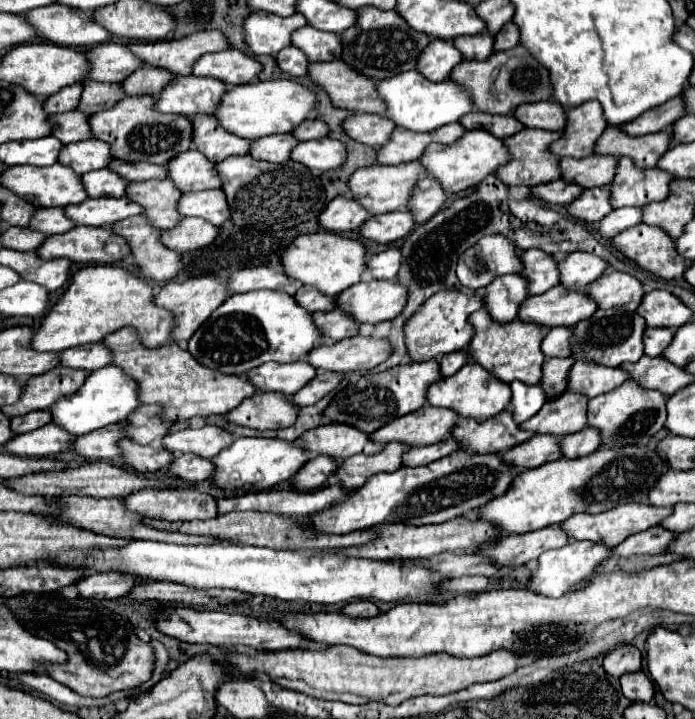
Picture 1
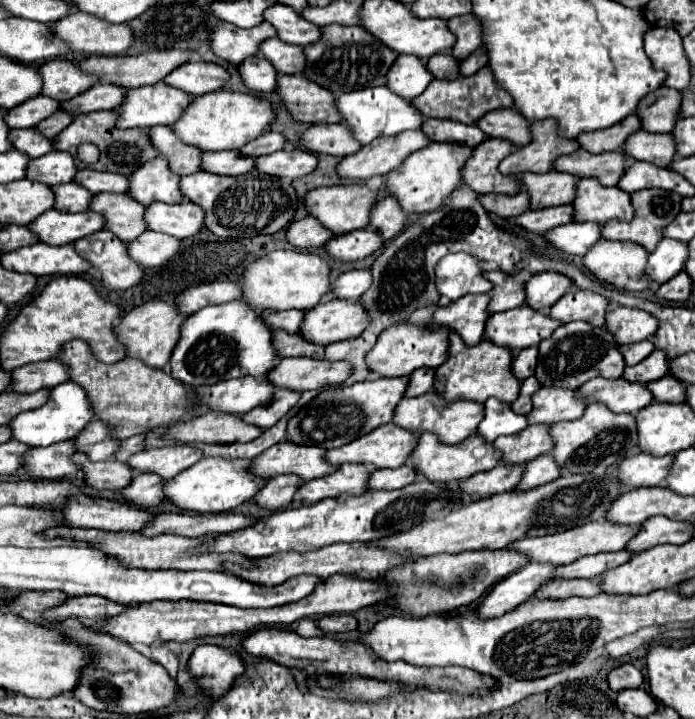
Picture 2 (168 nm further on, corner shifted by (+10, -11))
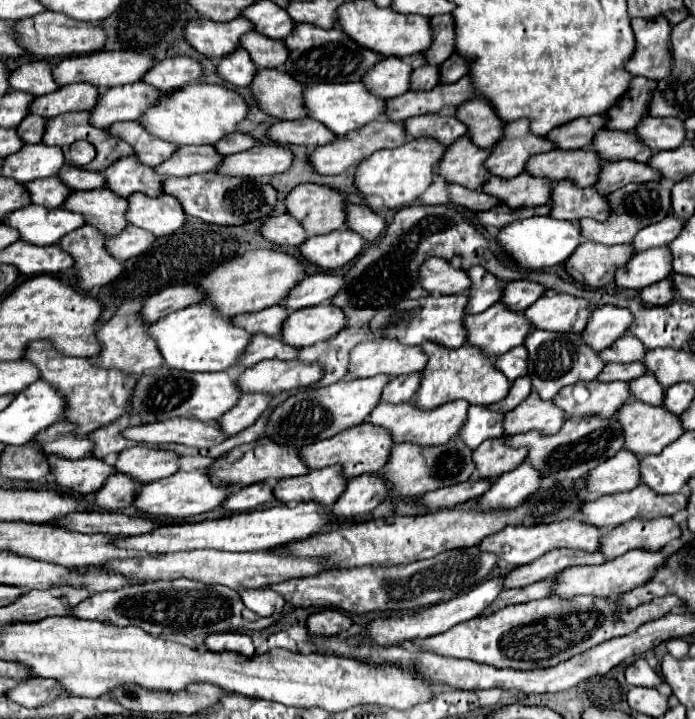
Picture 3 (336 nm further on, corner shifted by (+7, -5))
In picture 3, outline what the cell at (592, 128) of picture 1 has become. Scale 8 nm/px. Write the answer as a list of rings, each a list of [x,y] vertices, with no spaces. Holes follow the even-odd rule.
[[[514,120],[504,124],[504,136],[490,150],[484,168],[500,178],[514,178],[524,172],[526,160],[540,152],[554,150],[554,144],[544,136],[536,136],[528,128],[528,120]]]

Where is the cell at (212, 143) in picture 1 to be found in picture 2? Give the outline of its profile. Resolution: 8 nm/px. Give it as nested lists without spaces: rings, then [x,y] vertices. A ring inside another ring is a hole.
[[[153,126],[149,128],[149,136],[153,146],[161,152],[161,156],[169,160],[169,166],[173,168],[173,172],[185,176],[185,174],[195,174],[203,170],[201,150],[177,140],[177,134],[173,132],[171,126]]]

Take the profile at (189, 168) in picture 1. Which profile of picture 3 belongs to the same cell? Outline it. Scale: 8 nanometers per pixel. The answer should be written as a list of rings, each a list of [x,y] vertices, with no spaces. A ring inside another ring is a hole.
[[[136,156],[116,160],[108,170],[102,170],[106,188],[114,194],[128,198],[134,192],[142,192],[148,196],[162,194],[164,178],[158,176],[150,166],[138,162]]]

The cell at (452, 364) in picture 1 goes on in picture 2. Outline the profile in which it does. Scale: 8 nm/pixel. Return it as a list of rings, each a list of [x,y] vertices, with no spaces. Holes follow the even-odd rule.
[[[421,368],[421,370],[413,372],[405,396],[421,396],[421,394],[429,392],[433,388],[433,380],[435,380],[433,372],[435,372],[435,368]]]

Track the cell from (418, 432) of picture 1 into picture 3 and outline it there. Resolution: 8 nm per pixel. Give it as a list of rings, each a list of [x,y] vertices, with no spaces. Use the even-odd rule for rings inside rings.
[[[364,422],[362,426],[356,426],[352,430],[342,430],[340,434],[328,440],[320,440],[320,442],[314,442],[312,446],[304,446],[298,450],[298,454],[310,470],[338,464],[342,472],[346,474],[346,478],[356,478],[362,474],[376,474],[386,464],[390,448],[392,448],[390,434],[384,428]]]

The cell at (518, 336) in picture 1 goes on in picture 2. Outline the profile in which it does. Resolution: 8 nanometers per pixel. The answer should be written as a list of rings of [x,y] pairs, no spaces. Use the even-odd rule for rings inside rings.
[[[457,332],[449,334],[449,358],[443,362],[435,376],[435,390],[443,394],[445,400],[477,400],[499,398],[503,402],[517,400],[521,392],[521,382],[513,378],[513,350],[507,346],[497,346],[491,340],[483,340],[477,346],[467,346]]]

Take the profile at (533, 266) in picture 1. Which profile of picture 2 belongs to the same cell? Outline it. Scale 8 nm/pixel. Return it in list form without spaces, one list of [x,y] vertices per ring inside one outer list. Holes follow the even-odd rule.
[[[485,272],[485,278],[493,282],[489,312],[503,312],[525,304],[525,284],[515,282],[513,276],[509,276],[507,272]]]

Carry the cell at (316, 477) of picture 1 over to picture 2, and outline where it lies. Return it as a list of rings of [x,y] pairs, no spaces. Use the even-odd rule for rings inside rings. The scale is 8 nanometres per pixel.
[[[275,476],[265,484],[263,490],[259,490],[259,494],[253,500],[261,508],[281,510],[293,502],[293,496],[301,484],[303,480],[299,476]]]

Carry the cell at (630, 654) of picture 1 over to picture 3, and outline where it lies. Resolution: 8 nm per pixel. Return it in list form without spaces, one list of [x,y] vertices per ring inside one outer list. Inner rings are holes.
[[[636,660],[634,664],[630,664],[626,668],[626,682],[630,686],[650,686],[650,688],[658,688],[662,684],[662,678],[650,668],[650,664],[646,660]]]

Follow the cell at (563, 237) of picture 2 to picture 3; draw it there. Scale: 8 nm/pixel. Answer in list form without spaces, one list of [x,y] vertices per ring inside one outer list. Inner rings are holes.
[[[530,216],[524,220],[516,220],[516,222],[500,228],[496,234],[496,240],[498,240],[500,248],[522,270],[544,270],[544,268],[552,268],[560,262],[566,262],[570,258],[570,254],[576,250],[576,246],[584,242],[578,222],[556,220],[550,216]]]

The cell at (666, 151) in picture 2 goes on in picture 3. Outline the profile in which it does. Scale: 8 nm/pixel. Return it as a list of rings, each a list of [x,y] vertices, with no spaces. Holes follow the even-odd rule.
[[[602,130],[596,138],[592,138],[592,150],[604,158],[604,162],[616,162],[616,160],[636,160],[636,162],[648,162],[648,158],[654,154],[648,146],[644,146],[634,132],[620,132],[620,130]]]

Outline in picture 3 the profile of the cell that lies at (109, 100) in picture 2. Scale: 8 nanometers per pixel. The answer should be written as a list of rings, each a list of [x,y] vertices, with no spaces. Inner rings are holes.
[[[80,82],[80,84],[68,84],[60,86],[52,94],[36,96],[30,106],[30,114],[42,116],[42,118],[54,118],[64,112],[80,112],[80,110],[92,110],[96,104],[100,90],[92,84]]]

